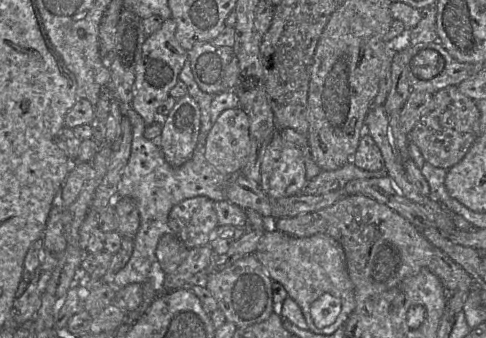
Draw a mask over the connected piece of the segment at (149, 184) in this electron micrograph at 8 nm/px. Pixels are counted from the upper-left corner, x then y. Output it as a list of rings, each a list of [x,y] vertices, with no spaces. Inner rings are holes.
[[[189,60],[185,62],[178,79],[184,82],[187,87],[187,94],[198,104],[201,122],[193,155],[180,167],[171,166],[165,160],[161,148],[144,137],[146,123],[131,105],[120,103],[122,116],[127,116],[131,122],[133,141],[129,160],[123,169],[121,180],[118,184],[118,197],[130,197],[135,201],[139,211],[140,226],[133,239],[133,253],[130,260],[120,271],[108,276],[108,282],[116,289],[123,288],[129,284],[142,284],[153,278],[155,278],[155,281],[163,278],[165,273],[163,273],[157,261],[156,248],[160,238],[170,234],[168,216],[174,206],[196,196],[208,197],[213,202],[227,200],[226,192],[230,175],[223,175],[216,171],[204,157],[205,139],[213,124],[210,122],[210,105],[214,95],[206,93],[198,87],[194,80]]]

